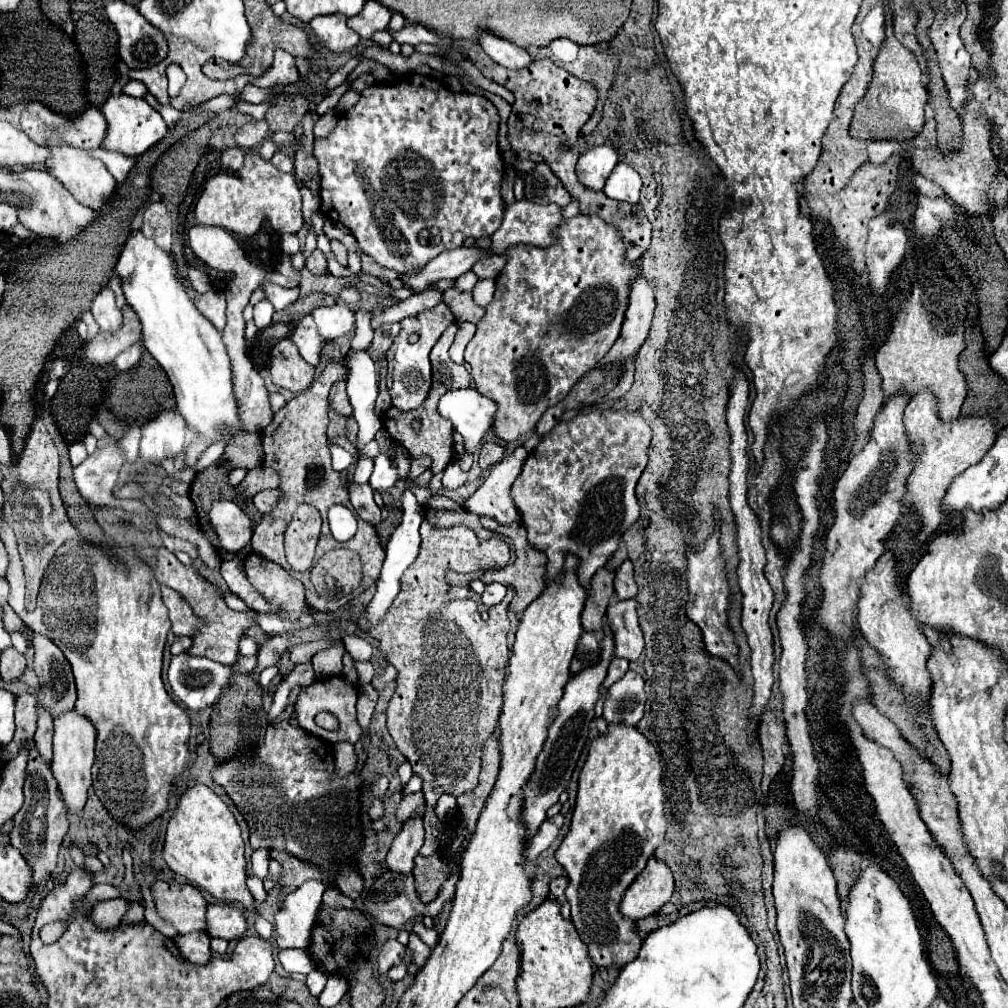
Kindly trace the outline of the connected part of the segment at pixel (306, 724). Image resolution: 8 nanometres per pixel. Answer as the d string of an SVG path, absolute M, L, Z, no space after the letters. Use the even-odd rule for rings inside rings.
M333 676L333 678L321 680L321 682L313 682L311 686L305 686L301 690L301 694L299 694L297 702L295 702L297 722L307 732L311 732L311 734L315 734L315 736L319 736L323 740L329 740L329 742L343 742L345 740L345 742L355 744L361 738L361 734L363 734L363 730L361 730L361 726L357 722L357 708L355 708L357 696L359 696L359 688L357 686L347 686L347 682L343 680L343 676ZM323 710L327 710L327 712L331 712L331 714L337 716L337 720L339 720L339 730L337 732L327 732L323 728L317 728L317 724L313 722L315 714L323 712Z

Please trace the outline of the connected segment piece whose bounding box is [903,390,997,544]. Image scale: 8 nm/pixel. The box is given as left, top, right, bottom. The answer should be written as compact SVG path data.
M919 390L911 398L911 402L909 402L907 410L905 410L905 430L907 430L907 436L909 436L909 442L919 446L919 456L913 462L915 468L913 468L911 476L909 476L909 492L905 494L903 502L915 514L919 514L919 518L921 518L921 534L917 538L919 538L921 544L925 544L935 534L939 524L943 522L943 514L941 514L941 504L939 502L943 500L943 496L945 496L947 488L951 486L951 482L961 472L965 472L969 466L977 464L987 454L987 450L995 444L995 440L997 440L997 418L987 414L987 416L967 416L967 418L959 416L959 418L953 418L951 422L949 420L941 420L939 412L937 412L937 398L935 398L935 394L931 390Z

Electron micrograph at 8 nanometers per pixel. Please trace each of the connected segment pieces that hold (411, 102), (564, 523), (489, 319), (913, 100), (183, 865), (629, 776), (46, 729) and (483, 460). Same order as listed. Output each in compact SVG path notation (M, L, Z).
M413 74L409 78L403 78L403 80L391 82L391 84L373 84L361 92L359 102L349 112L339 116L335 130L327 138L315 140L315 158L319 162L319 174L321 174L321 212L329 220L335 220L335 222L347 226L353 232L353 236L357 238L357 244L365 254L375 258L381 266L391 268L399 274L411 272L411 270L421 270L437 254L451 250L451 248L459 248L465 238L491 236L501 226L503 212L505 212L505 202L501 198L503 160L501 160L501 152L499 152L499 144L497 144L499 124L501 124L501 118L497 114L497 108L487 98L467 94L467 92L451 92L445 84L441 84L439 80L435 80L431 76Z
M603 410L603 412L589 412L589 414L579 414L571 420L563 420L559 422L527 456L525 464L523 464L523 470L519 474L519 478L515 480L513 488L511 488L511 496L517 504L517 510L519 510L519 516L521 516L521 522L523 526L527 528L527 542L543 552L547 556L547 570L545 570L545 582L553 582L559 574L563 574L563 564L565 564L565 558L571 554L575 558L579 558L579 568L577 568L577 574L579 574L579 584L585 588L585 592L589 592L589 582L593 578L593 574L605 566L605 562L611 558L611 554L619 548L619 542L621 542L621 536L625 534L625 530L637 522L639 518L639 502L635 498L635 486L637 486L637 480L639 480L639 474L645 470L647 466L647 448L649 448L649 442L651 442L651 428L649 424L641 418L641 412L639 410Z
M579 214L561 220L553 234L555 242L547 248L513 246L505 252L507 264L495 278L495 296L485 306L485 316L477 324L477 334L465 348L465 362L469 364L469 374L477 392L497 404L493 430L495 436L505 442L515 442L535 428L541 414L549 406L561 402L583 374L593 370L611 350L621 334L631 282L639 276L639 264L627 260L619 230L595 214Z
M885 8L885 40L875 56L873 78L865 96L857 102L849 134L855 140L911 140L923 128L923 106L927 90L921 82L921 68L911 50L907 50L893 32L893 18Z
M195 784L181 794L177 808L167 824L163 858L175 874L185 876L189 882L207 890L217 900L243 902L245 910L255 912L253 896L245 884L247 862L239 824L229 806L219 796L215 796L211 788Z
M623 724L609 726L607 736L595 738L583 764L573 820L555 858L569 878L571 922L587 944L595 968L621 970L637 958L643 944L635 932L637 924L621 916L619 904L633 878L663 842L667 820L661 774L661 756L655 746L637 728Z
M41 706L37 708L37 732L33 736L39 754L43 754L43 758L51 760L51 738L53 738L53 718L47 710L43 710Z
M487 442L481 446L481 452L479 452L479 466L481 468L489 468L493 464L497 464L499 460L503 458L503 448L493 444L493 442Z

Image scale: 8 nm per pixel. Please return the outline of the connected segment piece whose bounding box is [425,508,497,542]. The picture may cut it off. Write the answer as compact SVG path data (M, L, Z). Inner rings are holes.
M427 508L425 520L429 520L431 526L439 526L439 528L447 528L447 526L464 523L481 542L497 536L494 532L481 526L478 515L463 510L463 508L459 508L459 510L435 510L435 508Z

